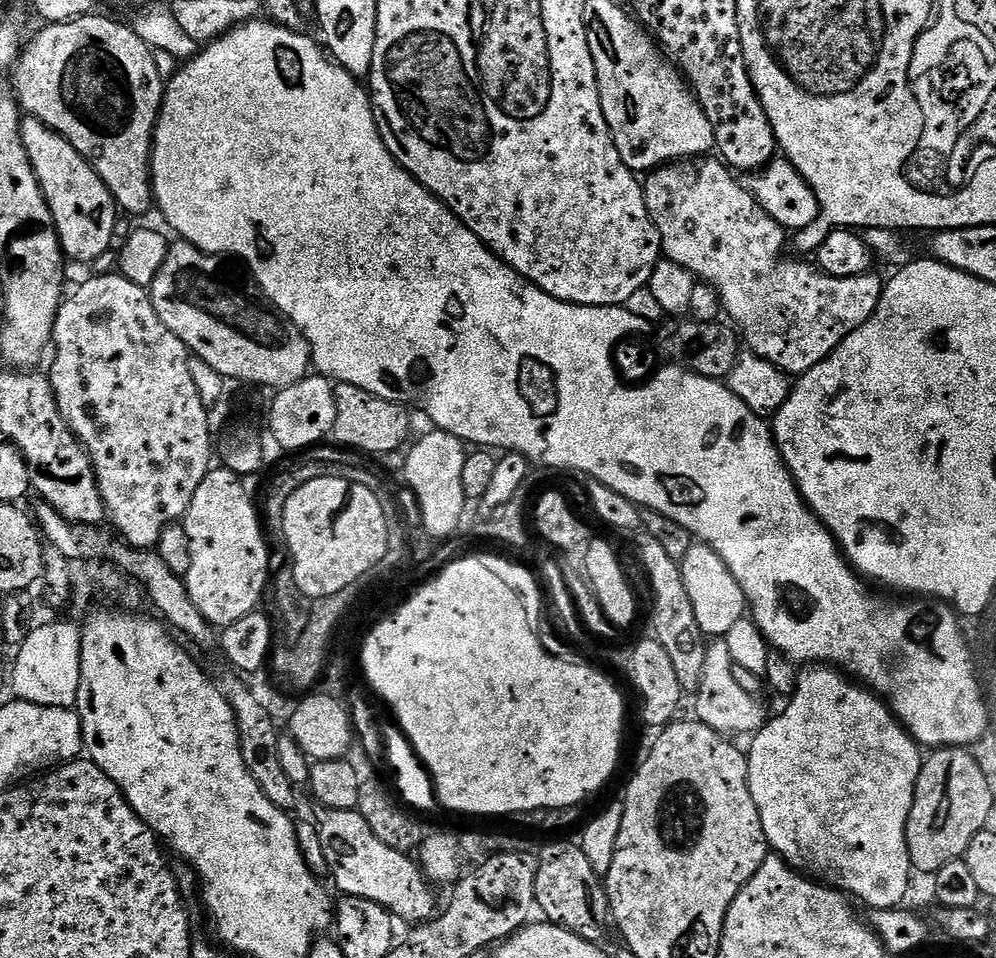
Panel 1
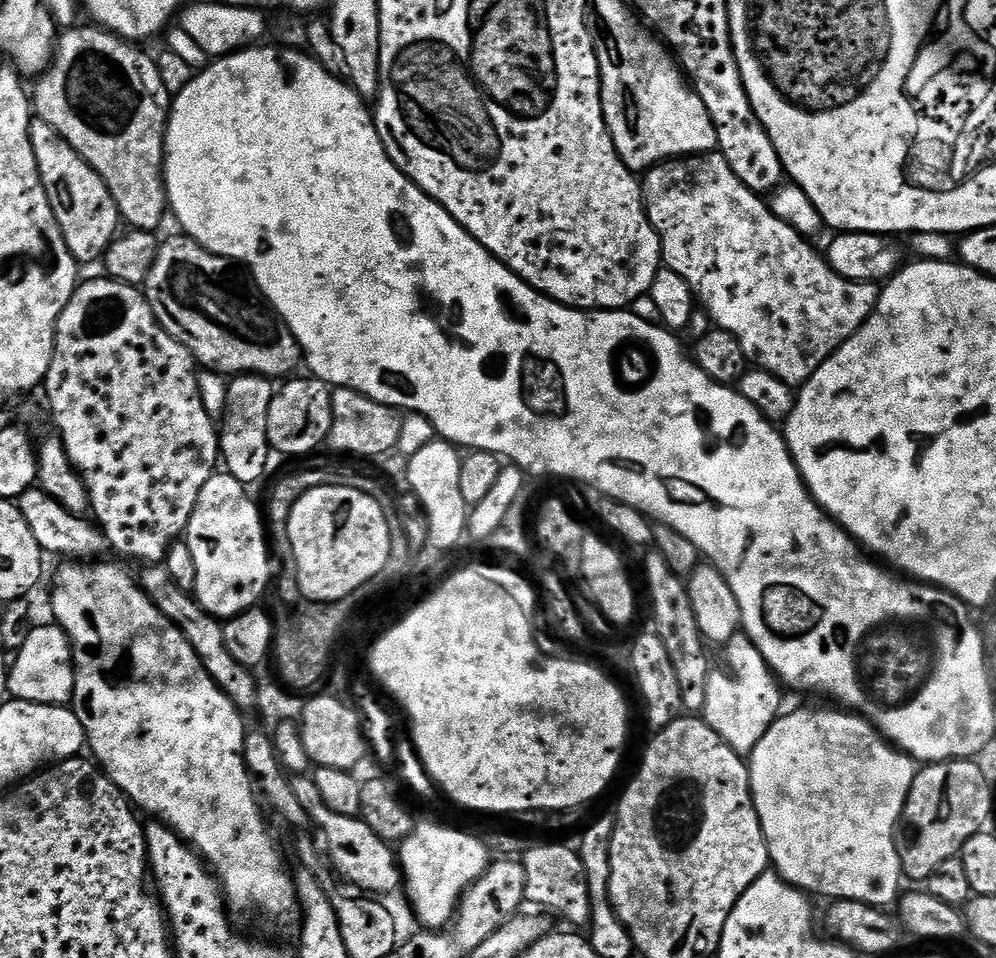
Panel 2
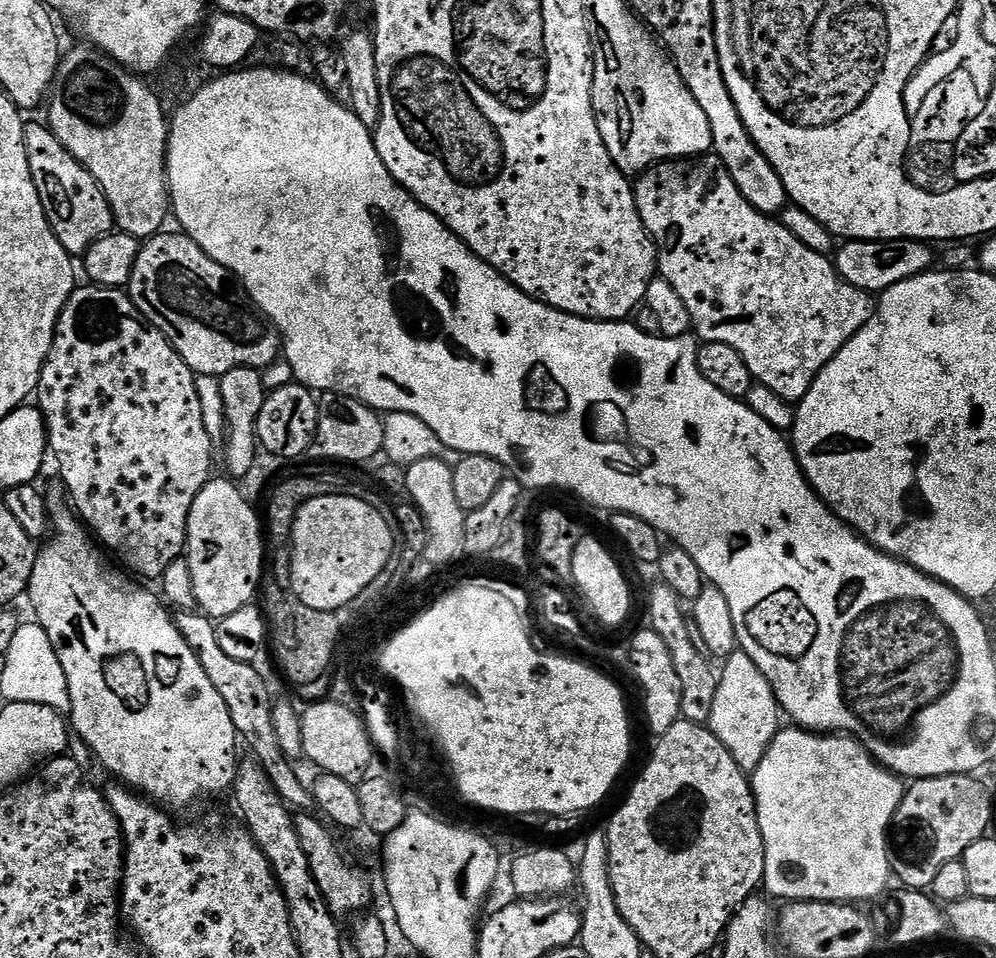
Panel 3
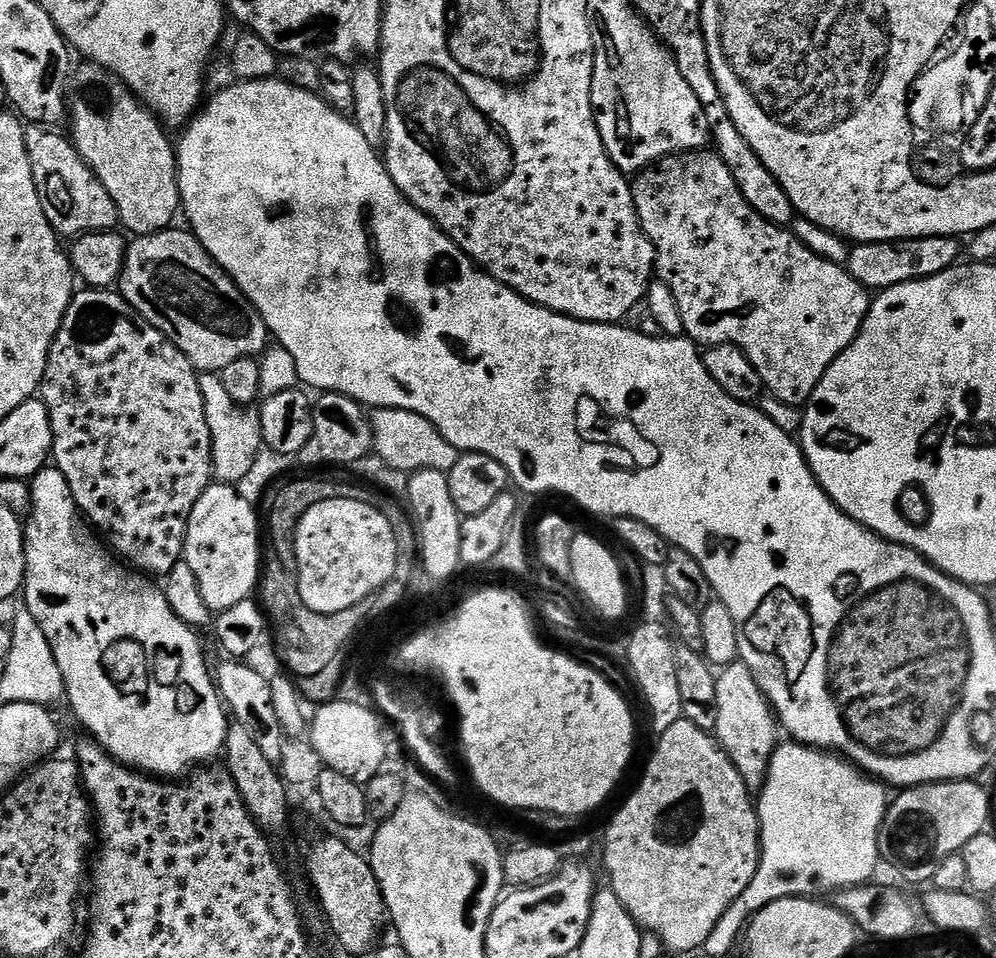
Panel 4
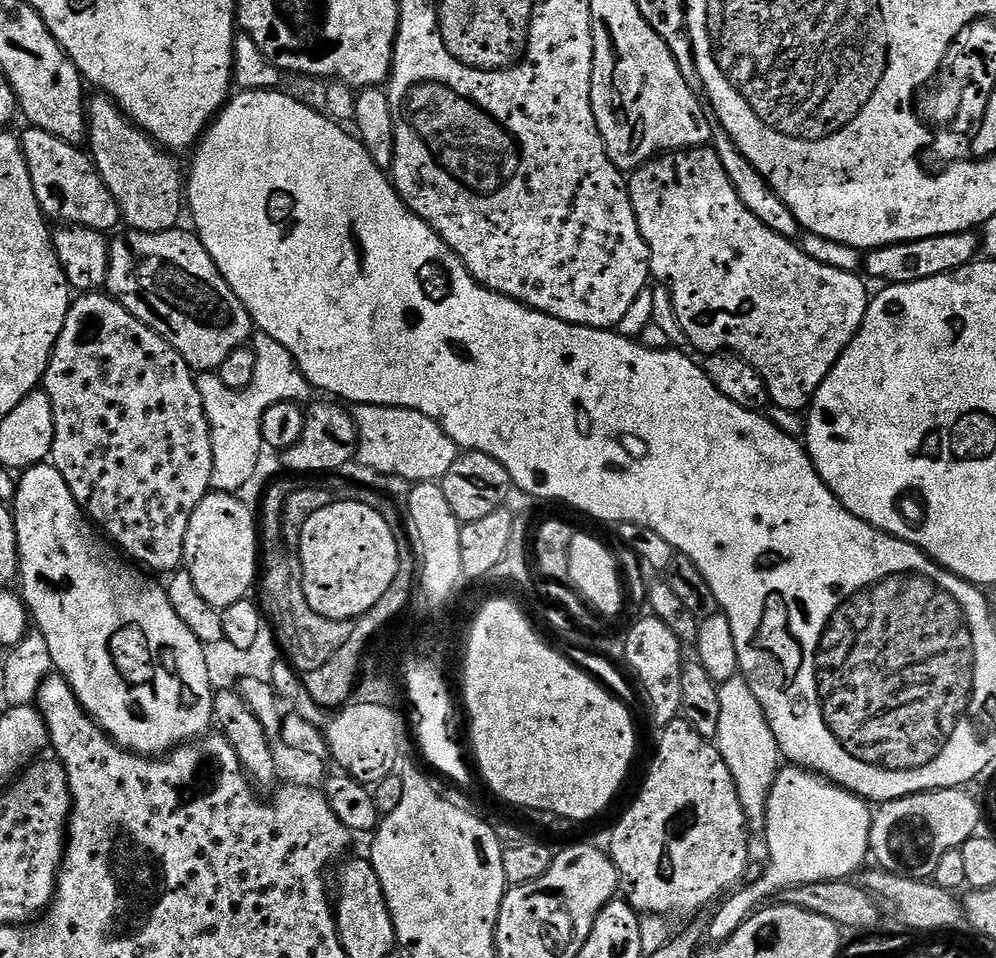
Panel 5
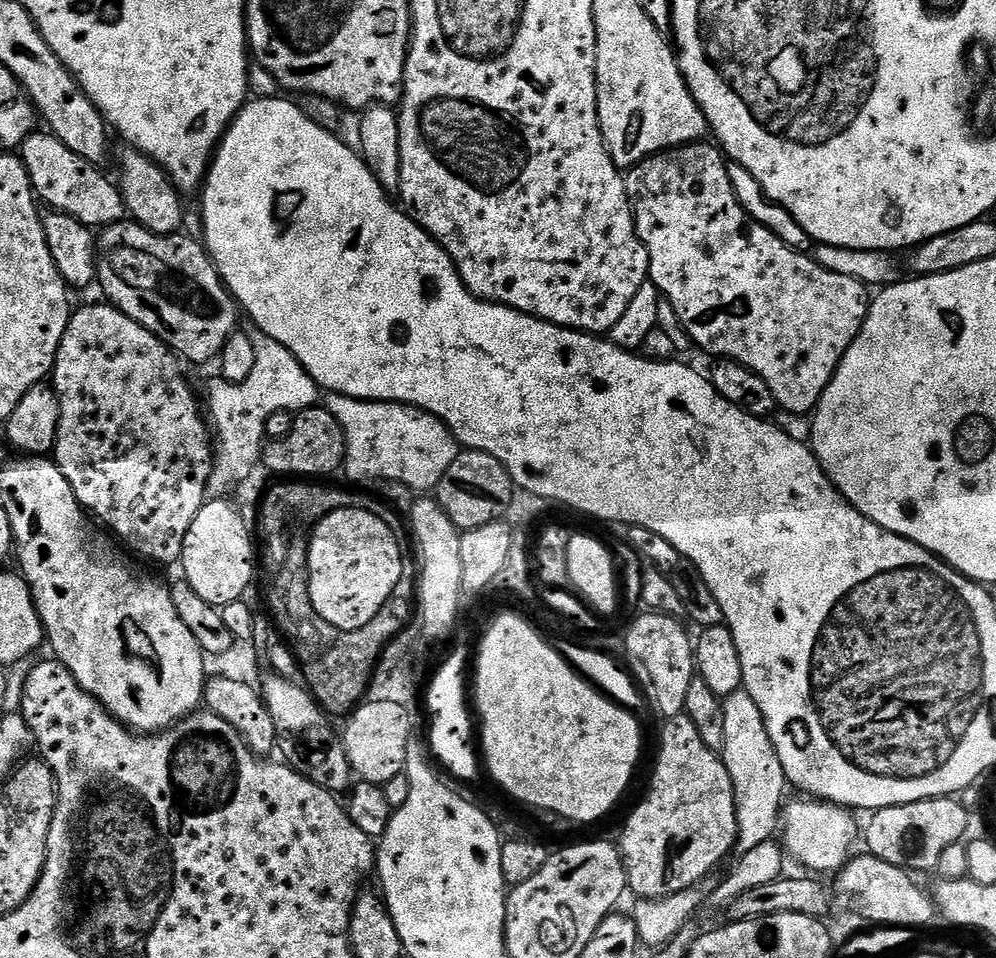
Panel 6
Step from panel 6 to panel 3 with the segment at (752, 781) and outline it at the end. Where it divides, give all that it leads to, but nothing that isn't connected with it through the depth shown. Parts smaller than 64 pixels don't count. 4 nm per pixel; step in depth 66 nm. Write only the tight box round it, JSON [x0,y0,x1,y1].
[710,676,782,774]

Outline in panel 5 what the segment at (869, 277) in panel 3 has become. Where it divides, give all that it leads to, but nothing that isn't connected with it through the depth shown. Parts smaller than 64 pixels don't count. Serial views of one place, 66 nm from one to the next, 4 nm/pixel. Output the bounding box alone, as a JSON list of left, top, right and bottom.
[864,231,980,284]

